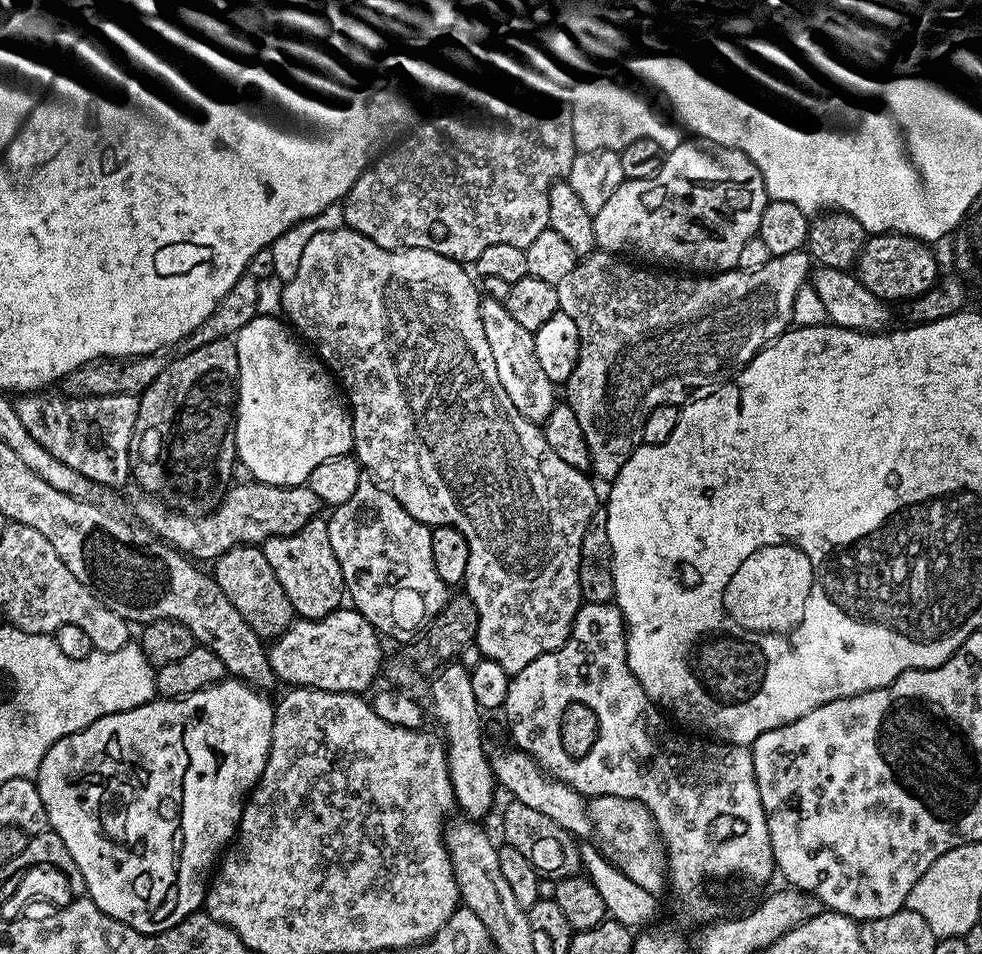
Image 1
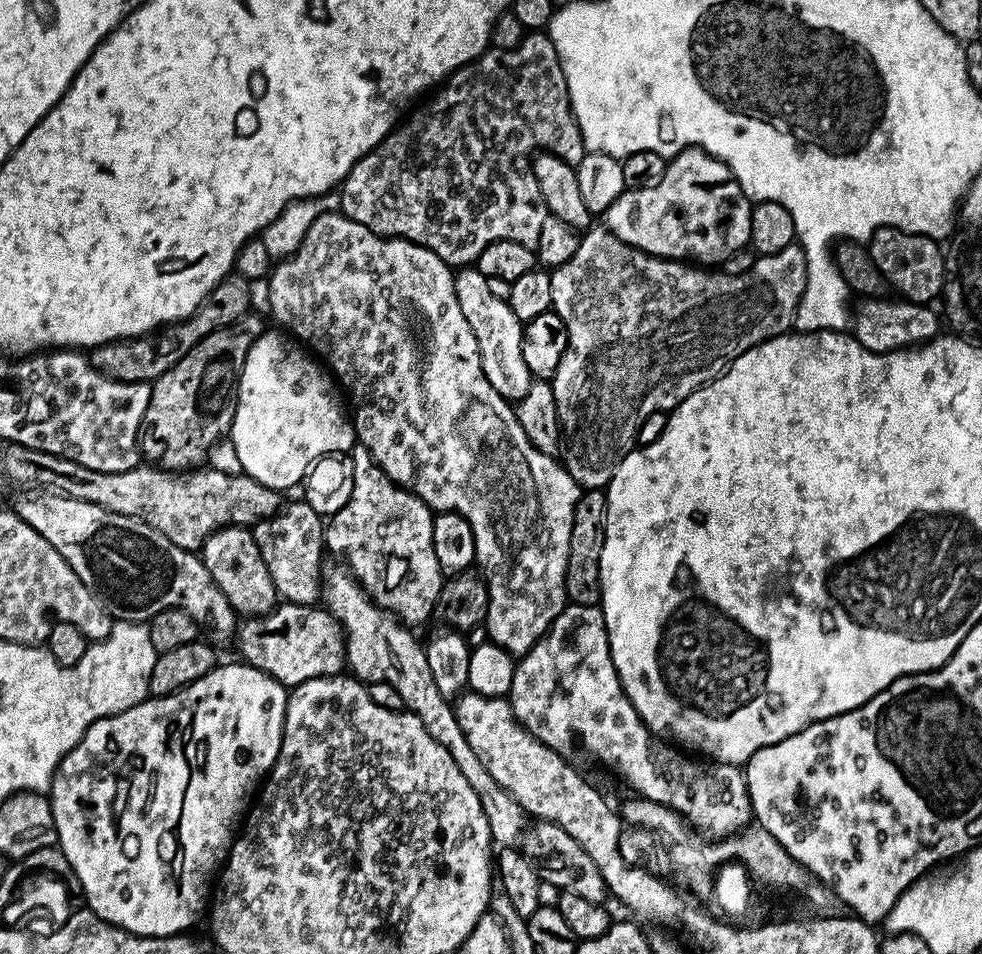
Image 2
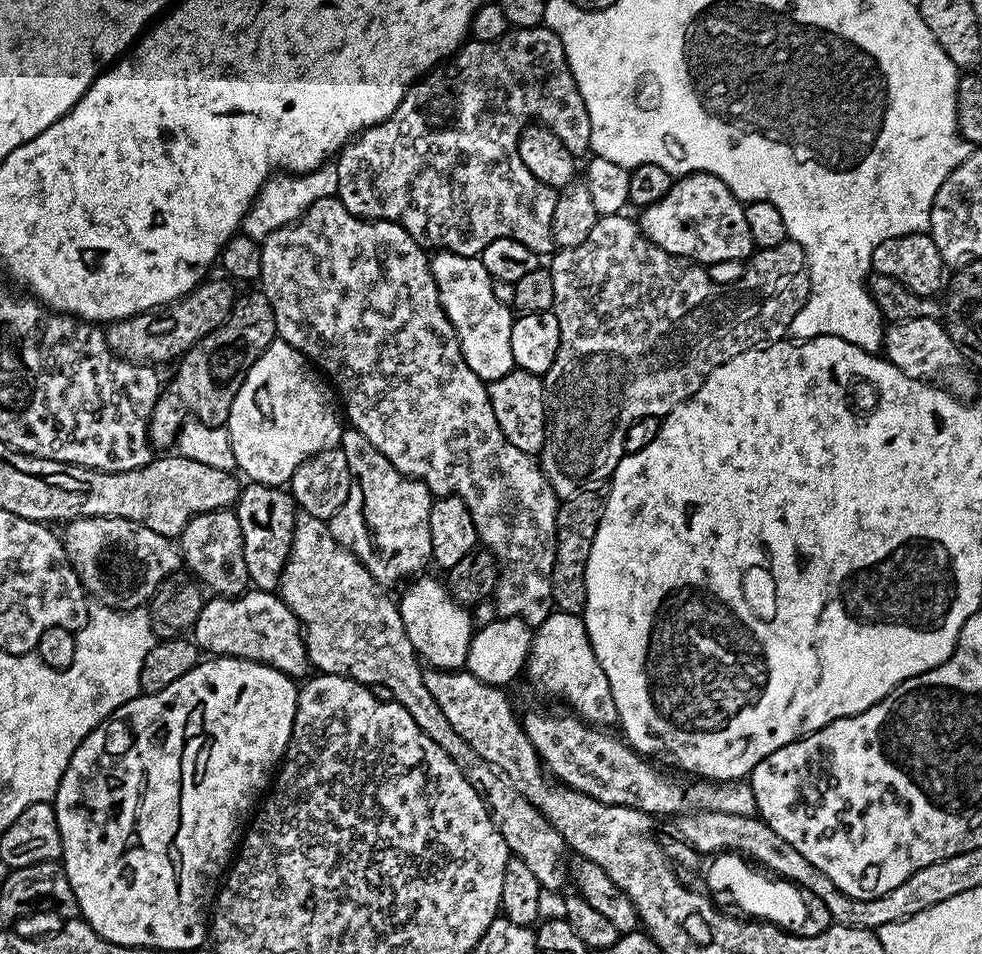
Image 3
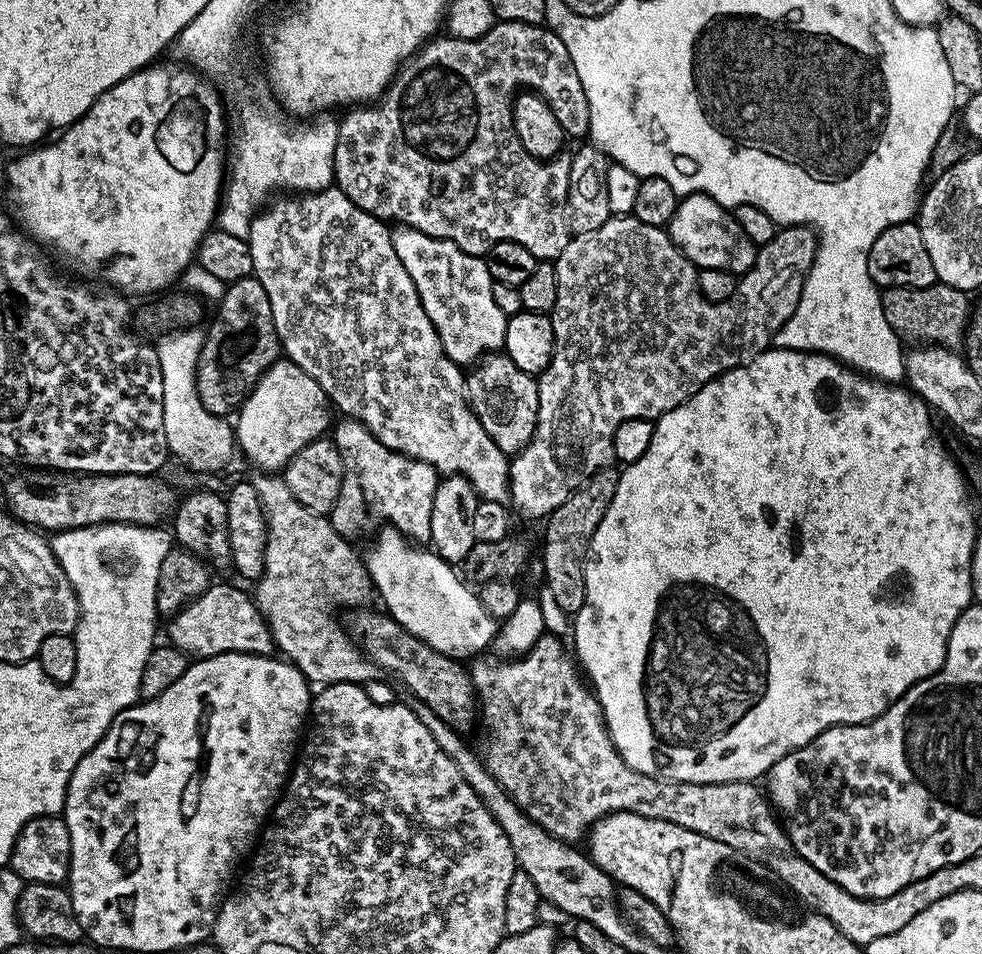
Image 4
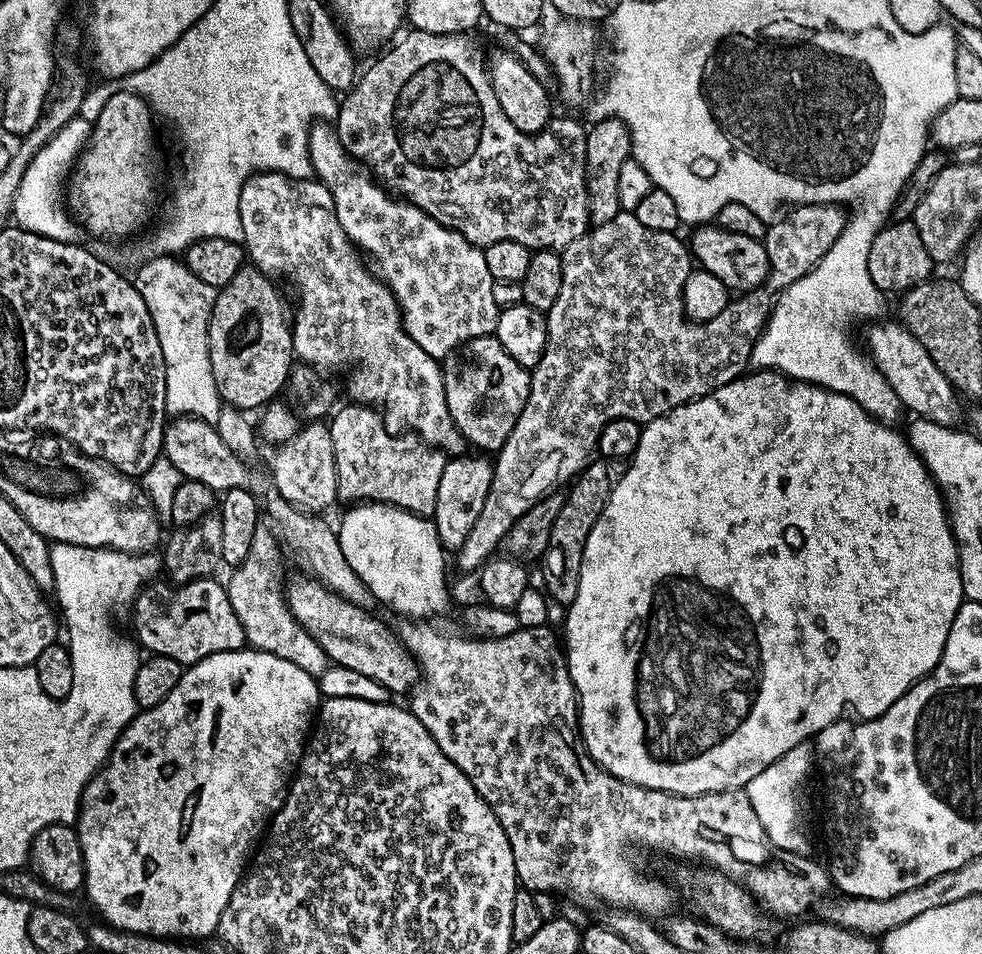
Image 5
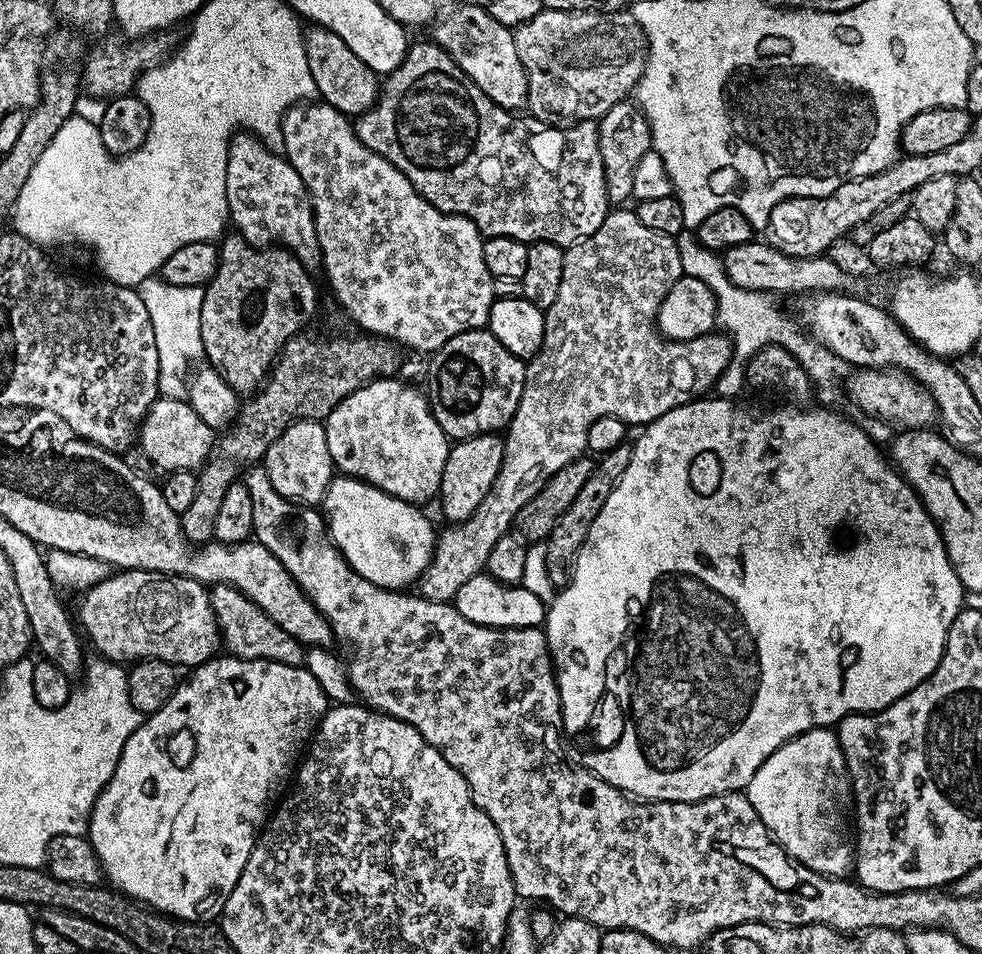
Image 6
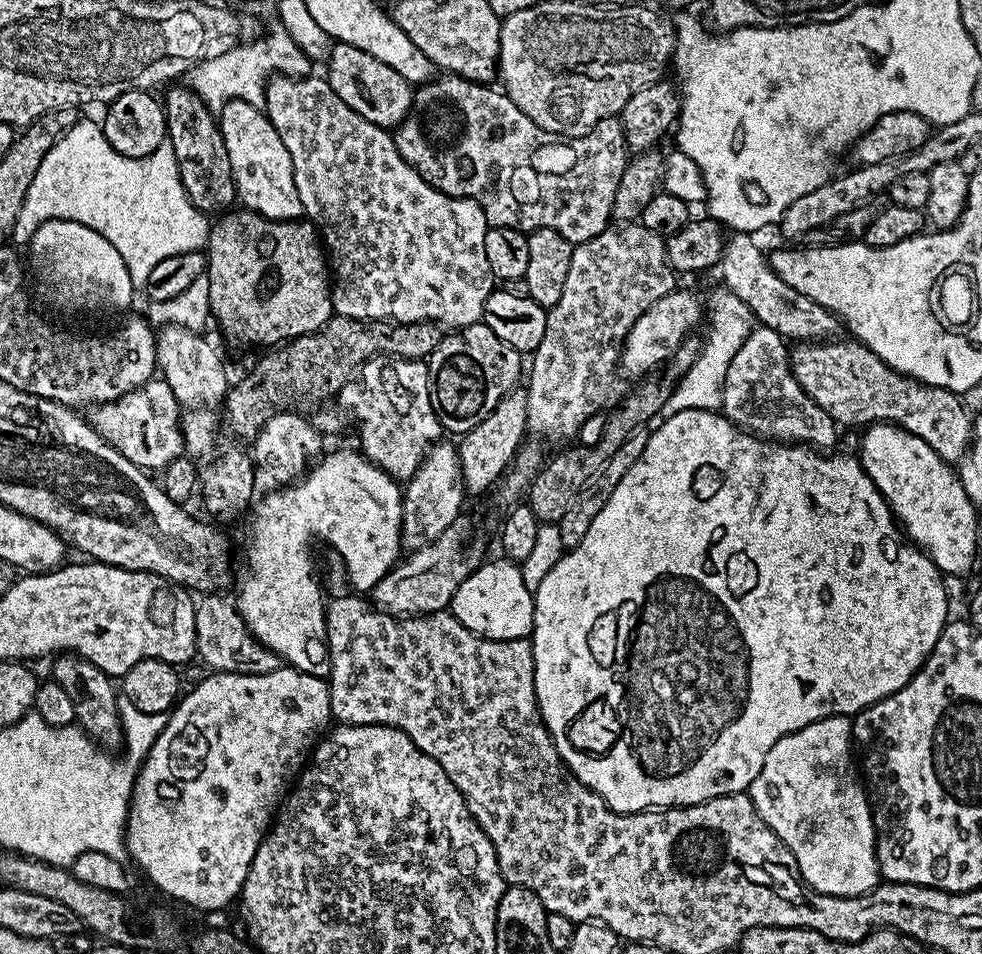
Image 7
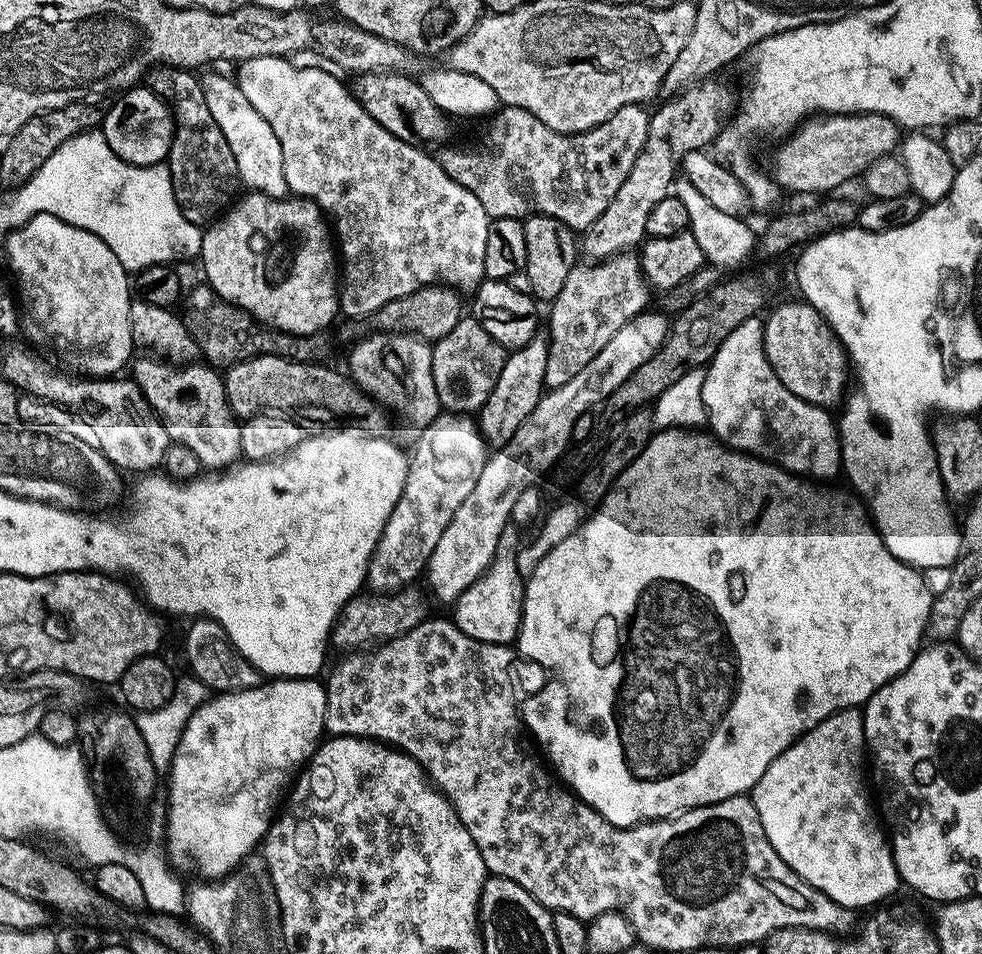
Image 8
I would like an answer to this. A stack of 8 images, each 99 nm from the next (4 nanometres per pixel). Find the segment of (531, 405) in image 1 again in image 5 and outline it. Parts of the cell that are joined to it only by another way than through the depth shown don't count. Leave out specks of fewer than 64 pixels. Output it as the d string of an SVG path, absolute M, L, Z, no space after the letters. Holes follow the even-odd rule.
M331 123L313 124L308 145L315 179L330 190L336 217L349 240L376 259L378 275L400 305L410 338L426 354L447 358L467 340L493 335L498 309L484 248L471 244L462 234L442 226L377 182L371 171L344 149Z

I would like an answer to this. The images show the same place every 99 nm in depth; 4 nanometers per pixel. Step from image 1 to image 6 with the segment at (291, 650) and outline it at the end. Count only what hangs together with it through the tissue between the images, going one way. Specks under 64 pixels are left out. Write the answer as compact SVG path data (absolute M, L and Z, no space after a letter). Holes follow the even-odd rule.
M142 568L120 570L83 593L80 600L78 624L83 635L92 639L101 657L113 662L165 660L181 669L195 670L221 651L220 623L212 609L209 589L188 576L174 576L163 572L145 572Z

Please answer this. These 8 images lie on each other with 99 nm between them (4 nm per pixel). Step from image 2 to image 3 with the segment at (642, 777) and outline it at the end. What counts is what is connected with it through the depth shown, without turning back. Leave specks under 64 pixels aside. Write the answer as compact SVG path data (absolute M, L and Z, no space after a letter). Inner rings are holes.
M554 610L538 625L532 639L532 650L528 654L526 680L527 676L542 695L564 699L581 720L593 726L617 723L606 670L602 670L602 662L598 662L586 626L577 613Z

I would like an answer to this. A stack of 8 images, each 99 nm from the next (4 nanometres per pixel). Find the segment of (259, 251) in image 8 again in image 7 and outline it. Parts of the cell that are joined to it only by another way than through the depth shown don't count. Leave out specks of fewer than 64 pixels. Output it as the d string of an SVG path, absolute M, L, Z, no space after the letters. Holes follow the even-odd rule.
M228 210L211 225L206 245L211 319L220 323L224 336L236 344L280 346L296 336L318 331L334 315L330 264L315 224L307 218L271 220L247 210Z

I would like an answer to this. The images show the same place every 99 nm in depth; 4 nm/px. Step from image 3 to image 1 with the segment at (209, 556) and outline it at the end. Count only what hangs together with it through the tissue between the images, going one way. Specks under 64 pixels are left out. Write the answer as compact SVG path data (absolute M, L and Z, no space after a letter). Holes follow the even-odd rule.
M240 544L237 548L226 550L214 561L214 579L216 585L230 598L234 610L246 618L250 630L258 634L261 640L271 642L287 630L294 619L290 606L290 598L286 598L286 590L282 590L282 582L274 578L274 570L270 570L270 562L266 562L263 547Z

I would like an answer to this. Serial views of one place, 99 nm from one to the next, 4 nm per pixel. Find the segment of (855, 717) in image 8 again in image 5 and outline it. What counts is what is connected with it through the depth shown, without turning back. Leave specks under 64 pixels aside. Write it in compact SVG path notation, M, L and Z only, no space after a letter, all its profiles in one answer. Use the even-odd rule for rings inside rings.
M805 742L794 746L794 750L786 750L782 758L770 762L762 774L754 774L746 785L750 798L750 806L754 806L754 814L758 814L758 822L762 822L762 830L778 846L787 852L803 853L804 828L800 825L800 787L808 780L808 775L814 772L814 748Z

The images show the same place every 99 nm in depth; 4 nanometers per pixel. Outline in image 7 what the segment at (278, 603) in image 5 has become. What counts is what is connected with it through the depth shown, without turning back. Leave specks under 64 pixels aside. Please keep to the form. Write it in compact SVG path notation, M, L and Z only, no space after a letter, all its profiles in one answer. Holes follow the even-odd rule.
M204 594L196 600L196 656L204 659L205 666L212 672L270 674L282 667L280 657L252 635L235 603L222 597L220 594Z

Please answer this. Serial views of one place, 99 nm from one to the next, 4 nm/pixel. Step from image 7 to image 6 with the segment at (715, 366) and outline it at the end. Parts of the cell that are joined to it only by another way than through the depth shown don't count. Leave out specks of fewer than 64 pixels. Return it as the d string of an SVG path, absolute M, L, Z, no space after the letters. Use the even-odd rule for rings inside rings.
M716 286L712 289L716 299L716 318L719 327L732 341L732 361L714 385L715 391L720 391L717 393L721 397L739 397L740 387L745 387L746 384L748 361L768 345L776 345L788 351L799 362L800 369L807 374L813 385L832 384L839 376L844 378L849 375L849 365L834 355L825 344L818 343L807 331L799 332L795 322L787 320L783 310L778 305L772 304L771 295L753 294L731 286L723 287Z

